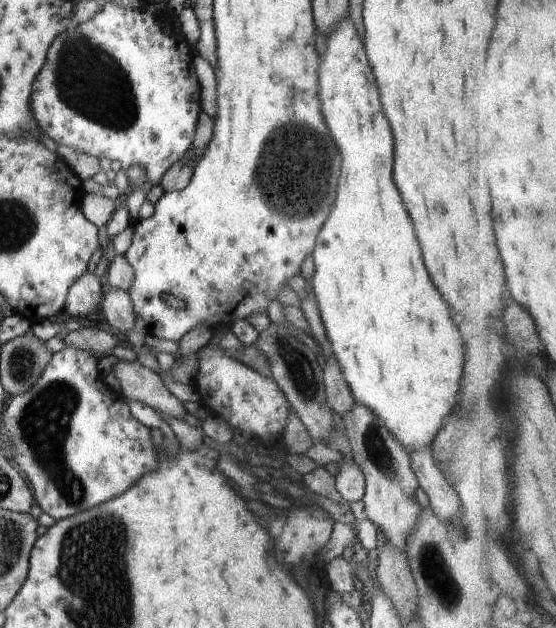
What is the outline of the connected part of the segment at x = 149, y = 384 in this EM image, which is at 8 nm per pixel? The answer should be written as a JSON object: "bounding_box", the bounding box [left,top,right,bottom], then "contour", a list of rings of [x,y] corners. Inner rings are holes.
{"bounding_box":[112,360,188,420],"contour":[[[120,360],[112,369],[122,388],[121,395],[129,401],[137,400],[155,410],[163,420],[184,420],[188,413],[180,400],[167,390],[160,376],[139,361]]]}

